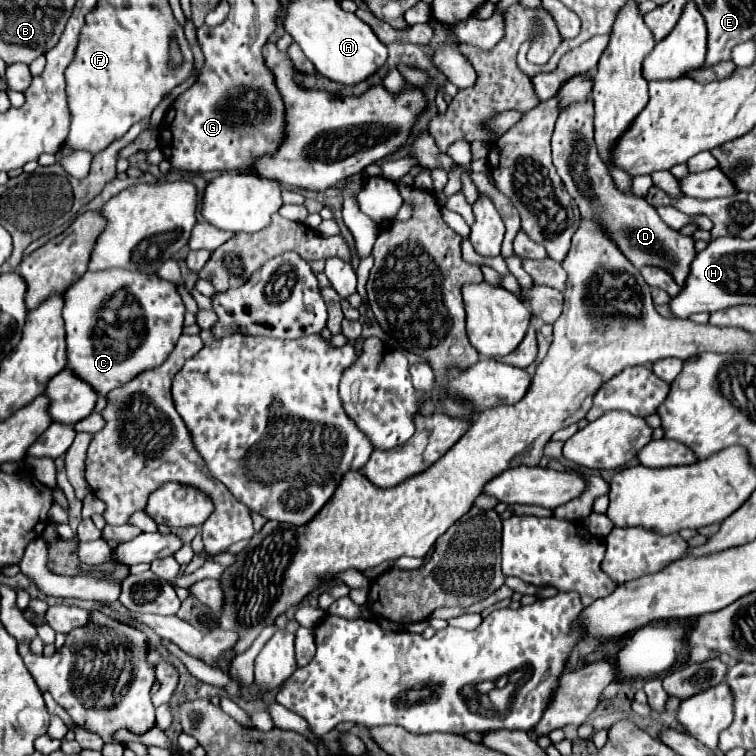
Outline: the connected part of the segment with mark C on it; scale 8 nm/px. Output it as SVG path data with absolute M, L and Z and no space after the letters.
M109 269L101 273L87 271L79 281L75 281L65 291L63 319L67 331L69 367L79 377L85 377L85 381L89 381L89 385L93 385L101 395L107 395L117 385L131 381L137 373L159 367L169 357L173 345L177 343L183 331L183 317L185 317L185 305L181 295L177 293L177 287L171 281L161 279L159 275L139 271L133 273L125 269Z

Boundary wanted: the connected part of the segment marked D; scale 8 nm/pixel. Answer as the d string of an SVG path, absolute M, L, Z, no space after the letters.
M591 99L573 101L561 111L551 137L551 149L553 149L553 165L565 189L575 199L581 217L601 217L603 219L601 225L609 229L613 241L617 241L619 249L625 253L625 257L629 257L629 261L633 261L635 267L657 265L669 269L669 273L673 273L673 279L679 285L683 285L685 277L689 275L689 265L697 255L693 247L695 241L667 227L657 215L657 211L649 207L647 201L635 195L621 193L619 189L615 189L613 181L609 181L609 173L605 173L605 165L601 165L601 159L597 157L597 147L593 141Z

